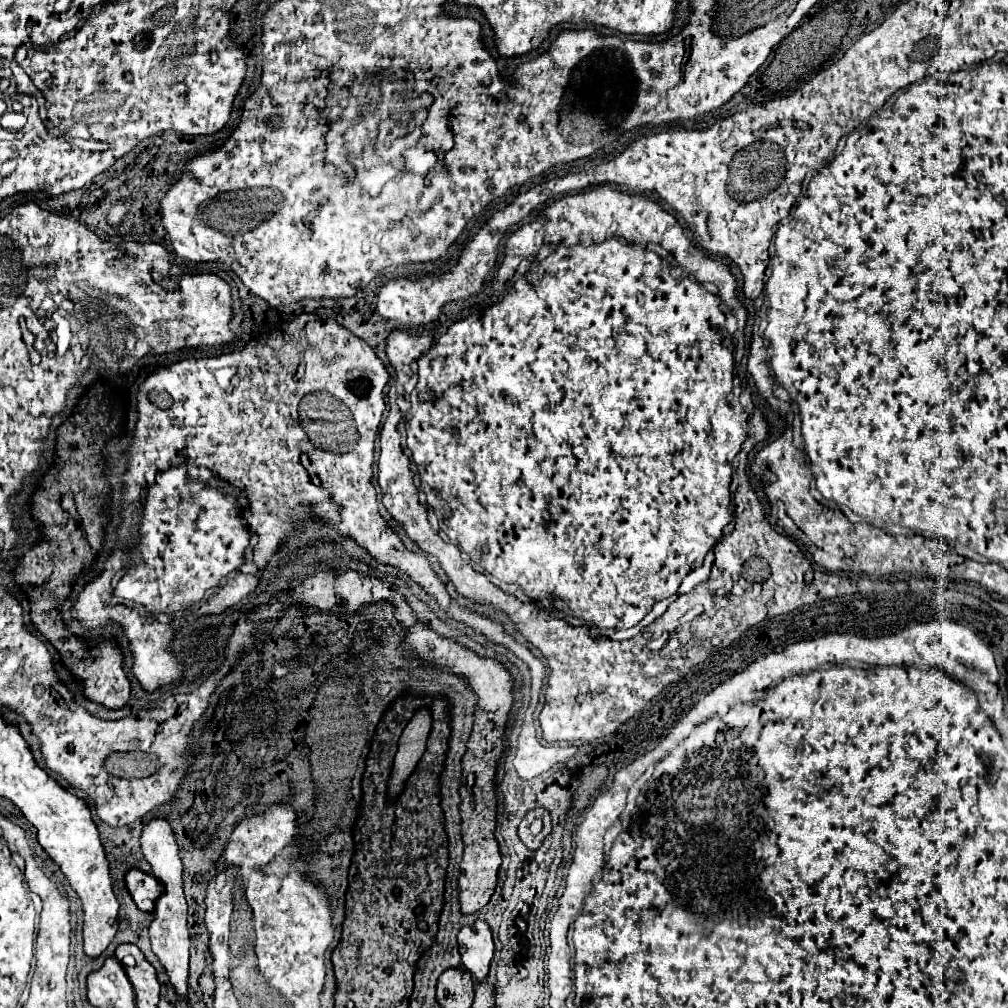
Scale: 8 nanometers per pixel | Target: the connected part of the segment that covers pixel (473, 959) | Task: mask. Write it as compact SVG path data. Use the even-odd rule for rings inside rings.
M476 920L472 926L464 926L458 934L460 954L464 968L476 982L484 982L490 972L490 960L494 956L494 942L490 926L484 920Z

